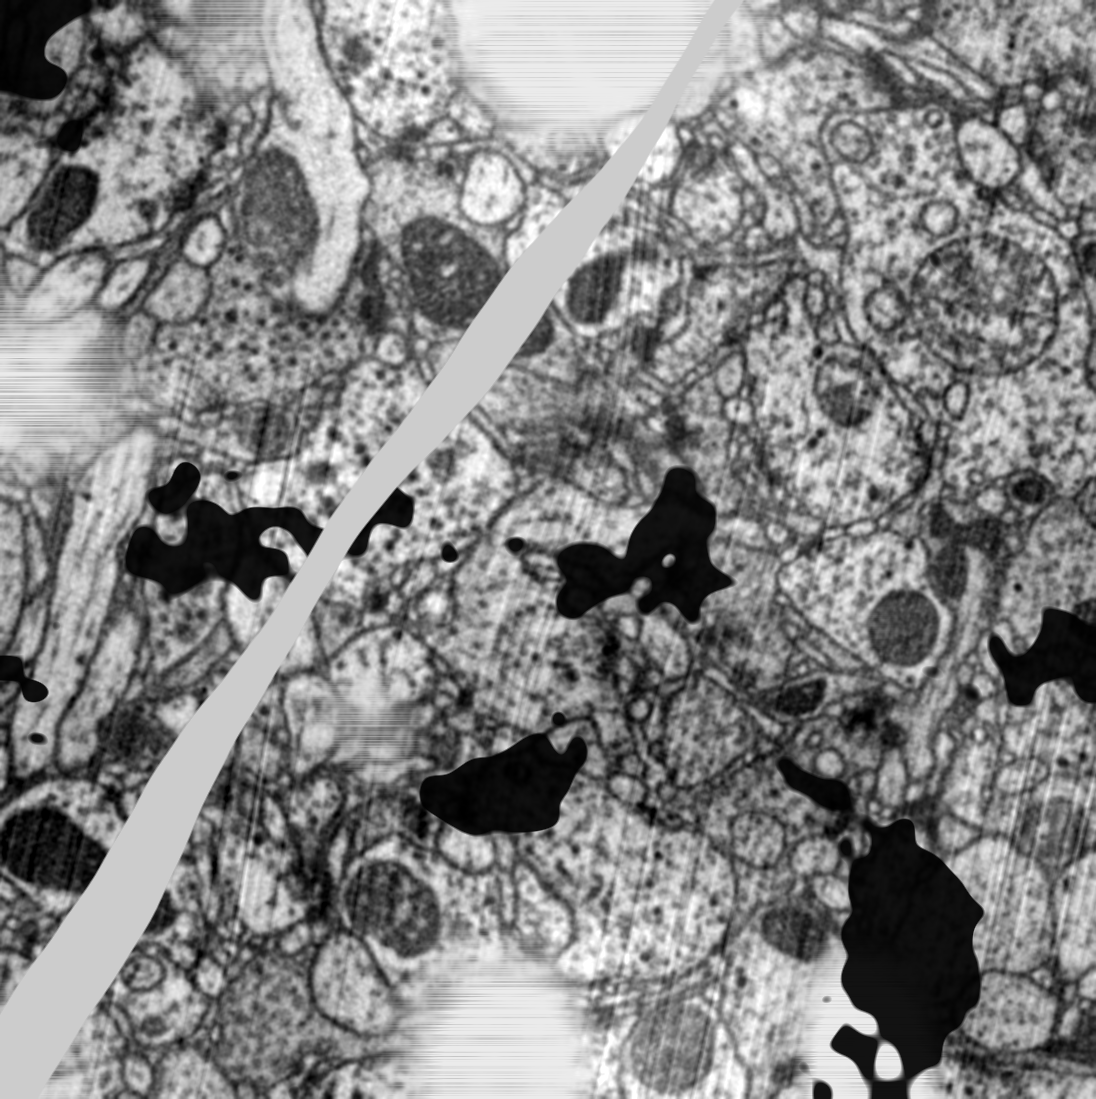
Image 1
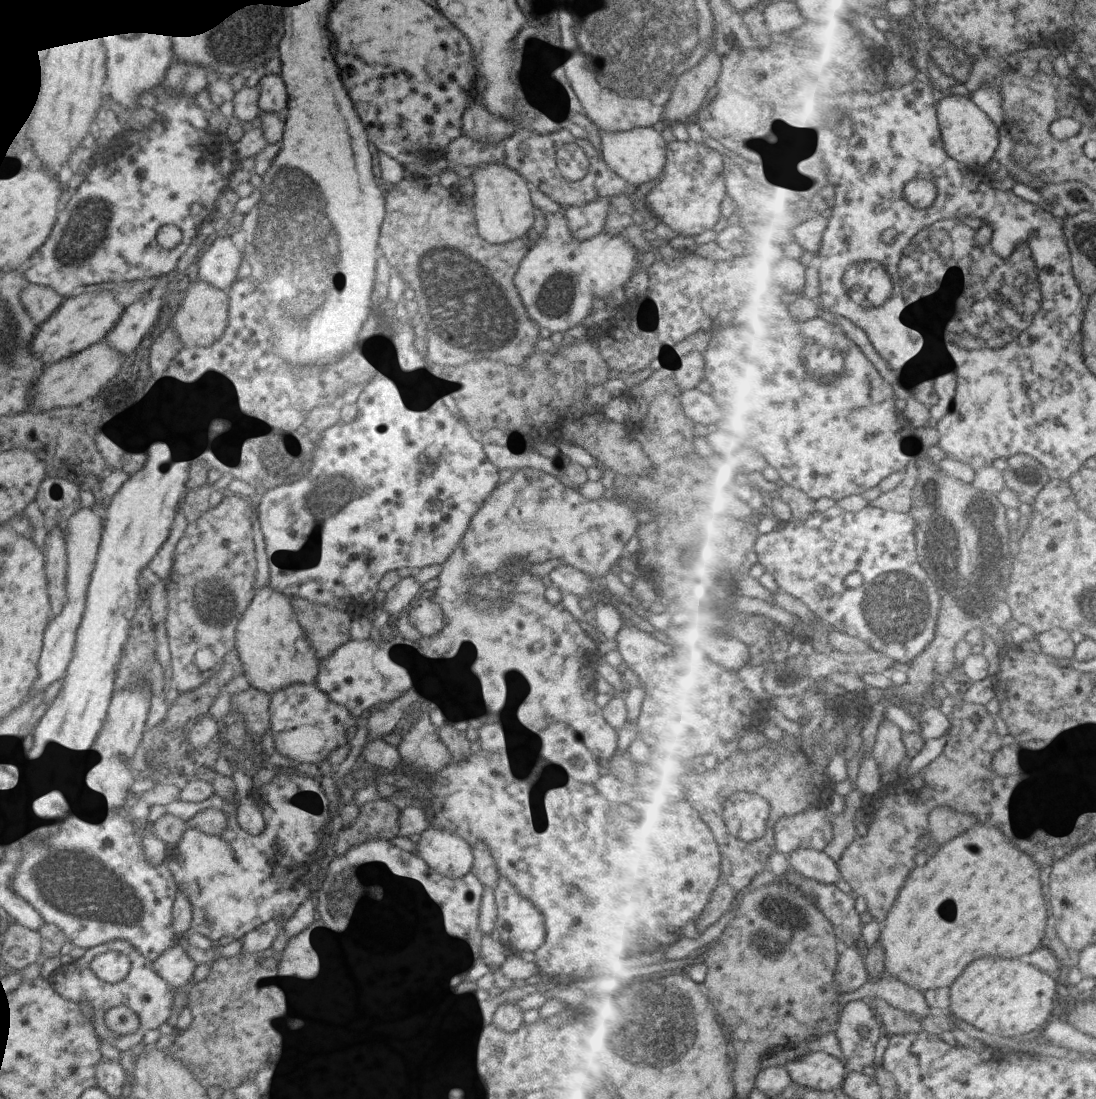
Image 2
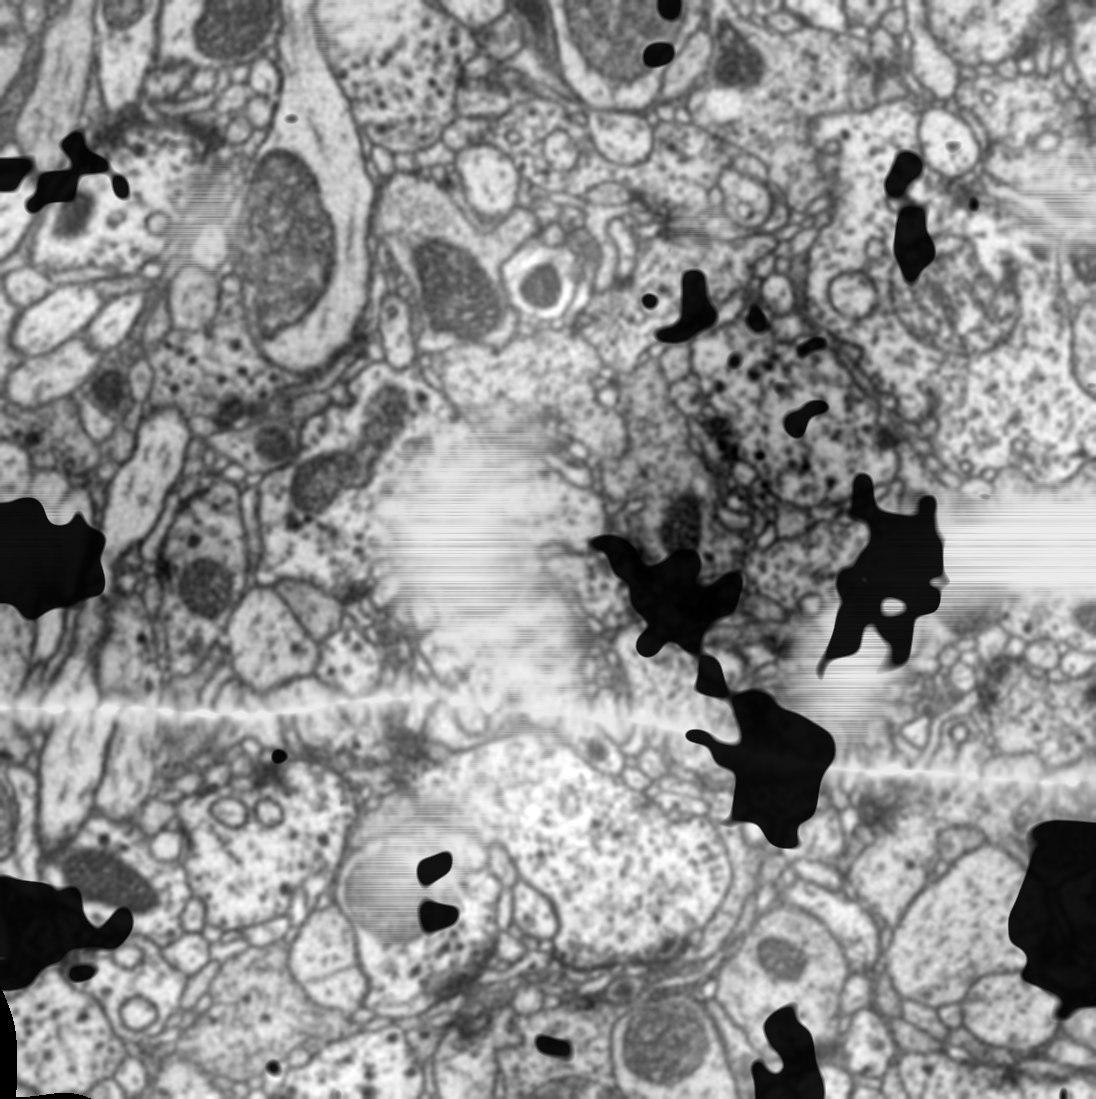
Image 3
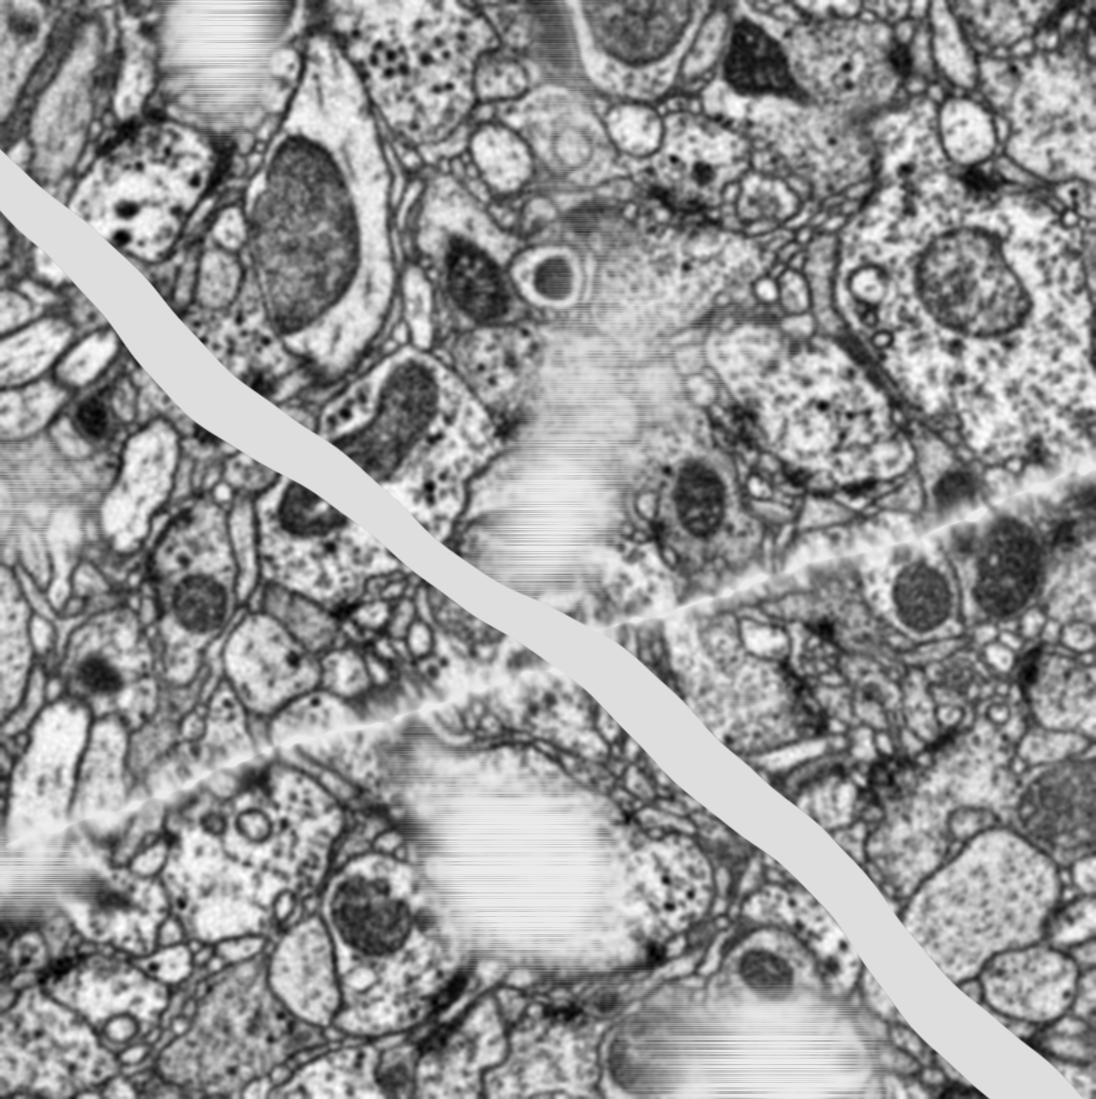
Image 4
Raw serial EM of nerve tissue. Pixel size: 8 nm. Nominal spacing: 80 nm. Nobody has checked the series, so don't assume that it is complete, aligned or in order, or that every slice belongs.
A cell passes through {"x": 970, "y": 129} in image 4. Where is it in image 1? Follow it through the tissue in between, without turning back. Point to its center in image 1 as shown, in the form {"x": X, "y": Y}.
{"x": 991, "y": 160}

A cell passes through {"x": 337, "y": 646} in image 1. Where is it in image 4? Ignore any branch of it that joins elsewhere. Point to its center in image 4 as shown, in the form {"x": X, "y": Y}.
{"x": 313, "y": 626}

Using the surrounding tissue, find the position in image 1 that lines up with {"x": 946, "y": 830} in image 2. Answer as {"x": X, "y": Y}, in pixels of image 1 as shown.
{"x": 952, "y": 848}

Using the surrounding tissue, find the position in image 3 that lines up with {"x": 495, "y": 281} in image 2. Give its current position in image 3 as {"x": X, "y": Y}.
{"x": 486, "y": 268}

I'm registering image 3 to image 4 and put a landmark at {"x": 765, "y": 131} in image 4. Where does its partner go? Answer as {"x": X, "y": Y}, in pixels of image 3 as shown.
{"x": 751, "y": 139}

